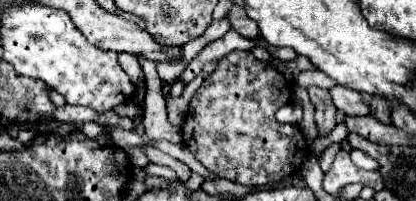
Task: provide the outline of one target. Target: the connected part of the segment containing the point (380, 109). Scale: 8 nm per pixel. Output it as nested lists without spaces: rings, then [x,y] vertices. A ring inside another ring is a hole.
[[[373,95],[373,97],[371,97],[371,109],[373,109],[373,117],[375,117],[375,119],[379,119],[381,123],[391,123],[391,121],[389,121],[389,109],[391,109],[391,105],[387,103],[385,97]]]

